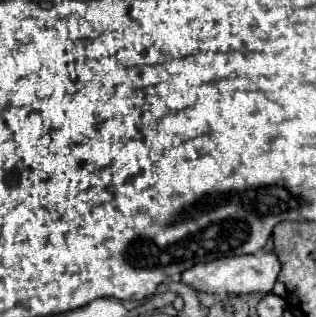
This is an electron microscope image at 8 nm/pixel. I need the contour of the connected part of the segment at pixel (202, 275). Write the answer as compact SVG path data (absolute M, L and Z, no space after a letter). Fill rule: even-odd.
M255 253L255 255L239 255L239 257L223 257L209 263L199 263L187 271L183 271L181 281L191 285L203 293L223 293L223 295L241 295L241 293L271 293L281 263L275 253Z

